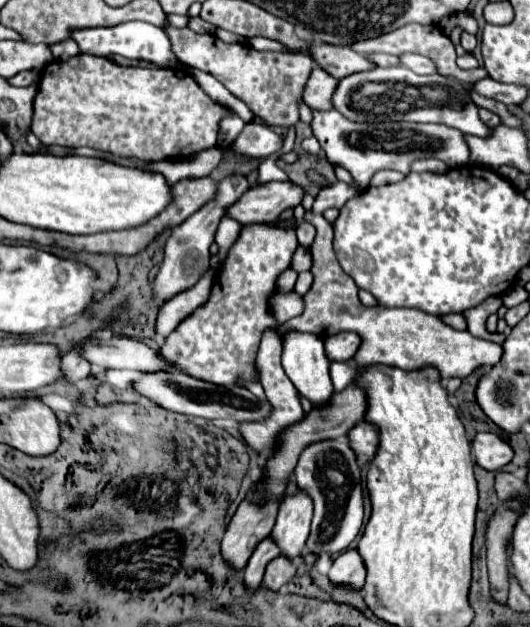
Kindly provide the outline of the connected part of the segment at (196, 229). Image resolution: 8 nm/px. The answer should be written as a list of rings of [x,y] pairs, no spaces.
[[[229,176],[229,178],[221,180],[215,200],[211,200],[209,204],[199,208],[185,222],[181,222],[179,226],[175,226],[171,230],[171,236],[165,244],[165,258],[153,280],[153,302],[157,302],[157,306],[161,306],[163,302],[171,300],[173,296],[193,288],[193,284],[197,284],[199,278],[209,270],[209,246],[213,244],[217,224],[223,218],[223,208],[231,206],[247,188],[249,188],[249,184],[247,184],[245,176]]]

